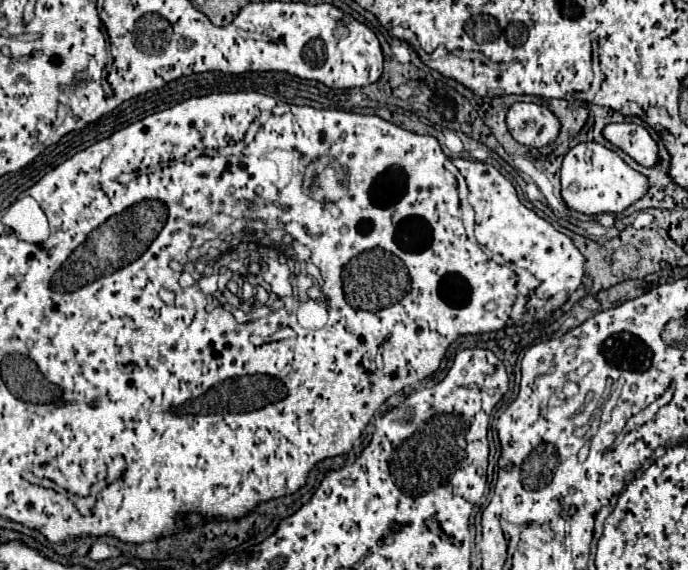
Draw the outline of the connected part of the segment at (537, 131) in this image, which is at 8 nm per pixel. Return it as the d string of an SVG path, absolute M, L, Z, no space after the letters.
M513 103L505 123L513 139L527 147L543 147L559 135L557 117L545 105L537 103Z

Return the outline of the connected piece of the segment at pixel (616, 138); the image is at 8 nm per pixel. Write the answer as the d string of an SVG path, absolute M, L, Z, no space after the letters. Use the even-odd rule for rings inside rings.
M609 123L603 127L603 137L645 167L653 167L659 161L657 143L651 139L649 131L643 125Z

